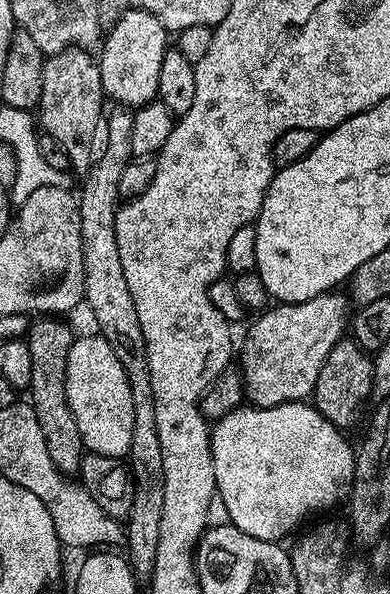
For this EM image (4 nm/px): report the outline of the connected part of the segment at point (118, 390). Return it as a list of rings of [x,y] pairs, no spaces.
[[[78,336],[71,351],[67,351],[67,403],[75,423],[79,423],[79,435],[88,452],[119,458],[128,454],[135,423],[131,387],[123,363],[119,363],[105,337]]]

